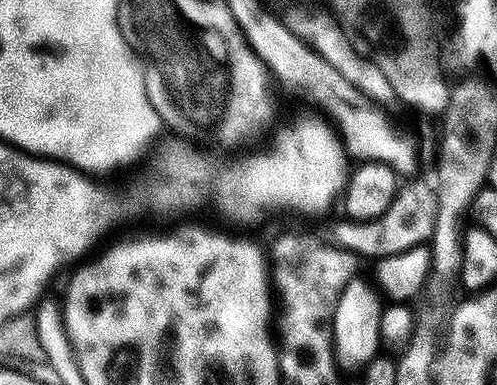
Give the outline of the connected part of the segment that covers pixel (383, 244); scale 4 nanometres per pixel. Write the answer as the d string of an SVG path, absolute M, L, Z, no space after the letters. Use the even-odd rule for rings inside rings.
M413 180L410 184L402 183L391 206L387 206L387 210L379 218L374 220L345 218L342 221L342 224L334 226L332 241L338 247L348 249L358 258L366 256L370 262L376 262L382 260L384 256L399 254L403 250L411 250L432 241L437 221L437 193L432 183L424 184L421 180Z

